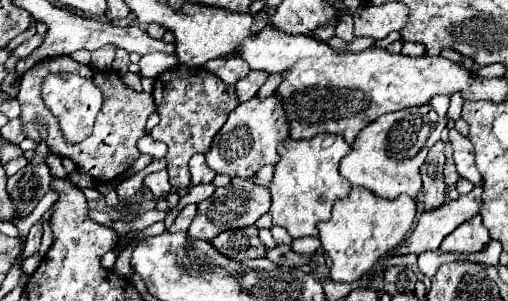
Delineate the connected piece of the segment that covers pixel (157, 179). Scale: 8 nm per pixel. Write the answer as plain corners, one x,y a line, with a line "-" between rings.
157,171
157,173
151,173
143,179
143,185
147,185
153,193
153,201
165,197
169,191
171,191
171,185
167,181
167,173
165,171

